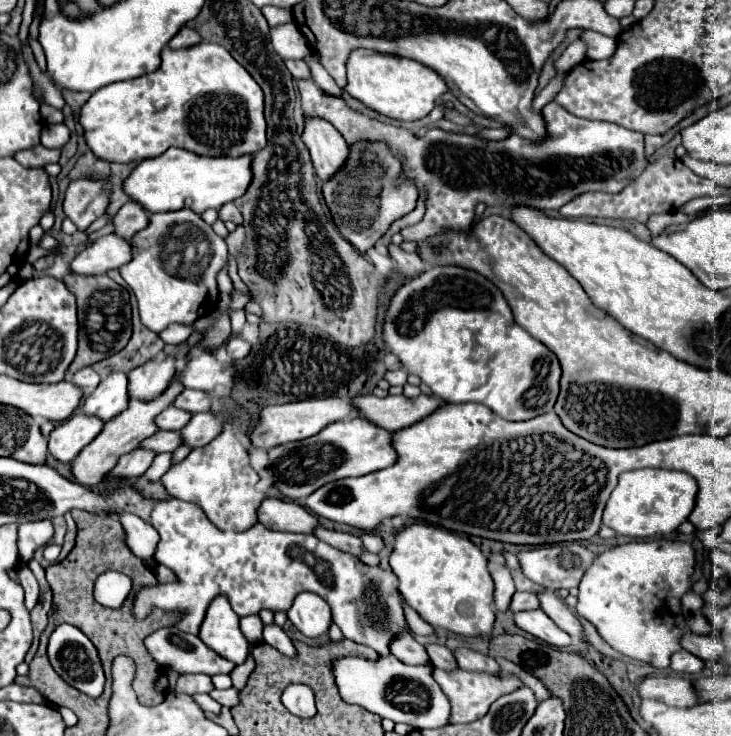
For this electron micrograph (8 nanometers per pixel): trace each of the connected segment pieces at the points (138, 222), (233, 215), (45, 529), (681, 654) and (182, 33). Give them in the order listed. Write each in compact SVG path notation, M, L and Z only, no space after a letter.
M129 200L119 212L117 216L113 218L115 222L115 232L117 236L121 238L133 238L139 230L147 228L149 224L149 216L147 216L147 210L135 202L135 200Z
M233 202L225 204L225 206L219 210L219 218L221 218L223 222L231 220L231 222L235 222L235 224L243 224L243 216L241 216L239 208L237 208Z
M27 522L27 524L21 524L19 530L17 530L17 546L19 546L19 554L21 554L21 560L27 562L29 558L33 558L33 552L39 548L39 546L45 546L51 536L53 536L53 526L51 522Z
M679 650L677 654L671 656L671 670L673 672L697 674L697 672L701 672L701 668L703 668L703 660L685 652L685 650Z
M181 28L169 42L169 48L181 50L181 48L191 48L193 44L199 44L201 36L193 28Z

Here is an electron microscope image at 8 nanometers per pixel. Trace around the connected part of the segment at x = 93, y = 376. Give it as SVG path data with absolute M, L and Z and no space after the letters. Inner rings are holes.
M87 366L87 368L81 368L75 376L73 376L73 382L77 384L77 386L81 386L81 388L95 388L97 384L99 384L99 374L91 368L91 366Z

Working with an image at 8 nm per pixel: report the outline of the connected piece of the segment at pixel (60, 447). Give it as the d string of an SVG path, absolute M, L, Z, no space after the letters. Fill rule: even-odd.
M75 412L67 422L57 426L49 436L49 452L61 460L71 462L89 442L97 438L105 422L97 416L85 416L85 412Z

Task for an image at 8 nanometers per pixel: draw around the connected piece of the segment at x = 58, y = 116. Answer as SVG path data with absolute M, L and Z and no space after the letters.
M41 103L40 113L42 119L48 124L58 124L64 122L64 114L62 110L55 109L46 103Z

